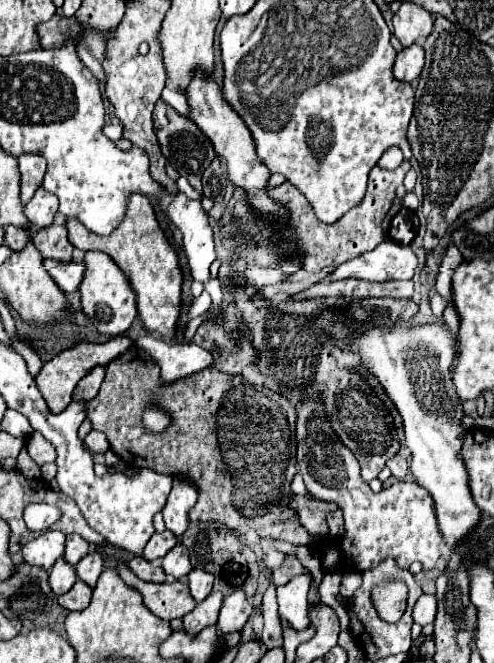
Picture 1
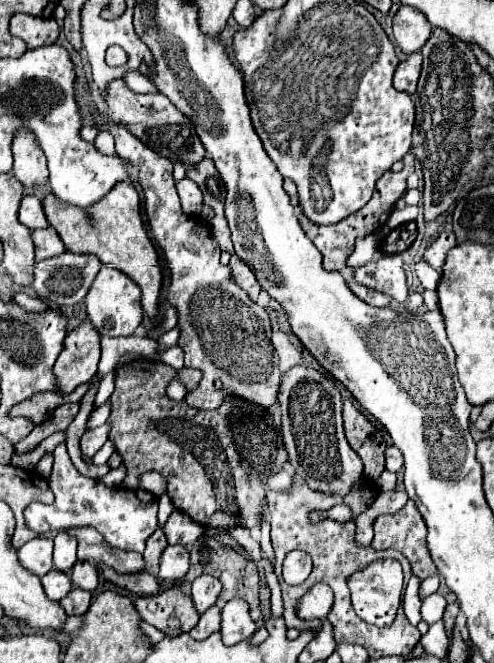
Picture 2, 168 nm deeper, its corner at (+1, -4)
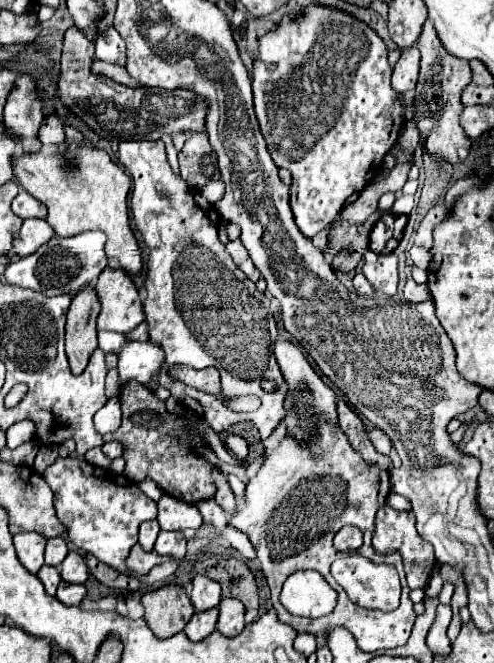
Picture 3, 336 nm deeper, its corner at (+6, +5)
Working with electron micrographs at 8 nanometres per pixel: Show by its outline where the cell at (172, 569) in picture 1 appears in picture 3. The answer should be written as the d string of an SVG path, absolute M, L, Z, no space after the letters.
M161 531L155 543L155 551L167 557L185 557L185 537L181 531Z

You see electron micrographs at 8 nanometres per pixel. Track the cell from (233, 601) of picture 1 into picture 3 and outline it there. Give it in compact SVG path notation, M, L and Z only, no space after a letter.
M227 597L221 601L219 605L219 621L217 621L217 631L221 631L225 637L235 637L243 631L245 621L245 607L241 605L241 601Z

